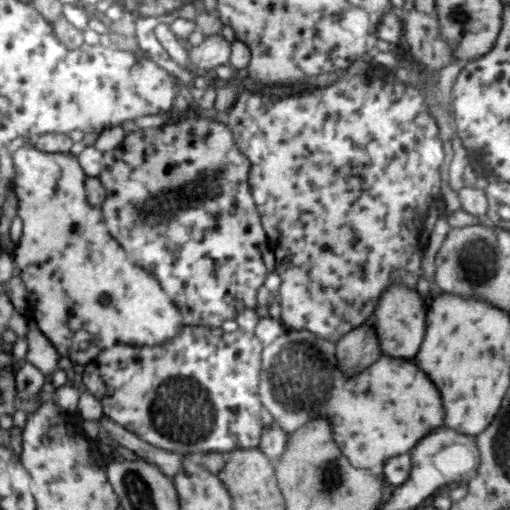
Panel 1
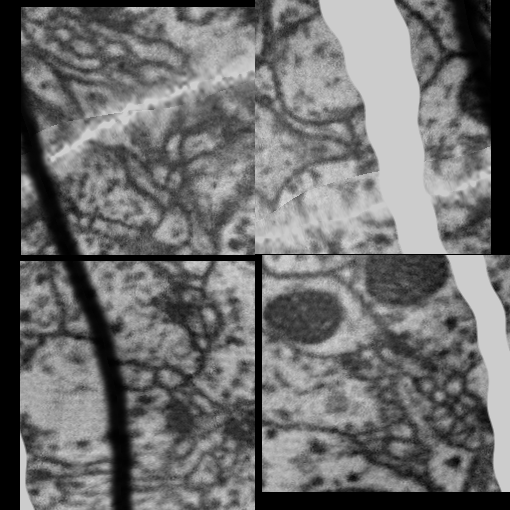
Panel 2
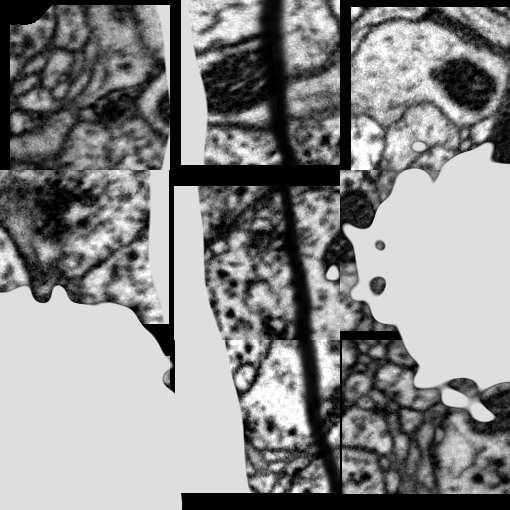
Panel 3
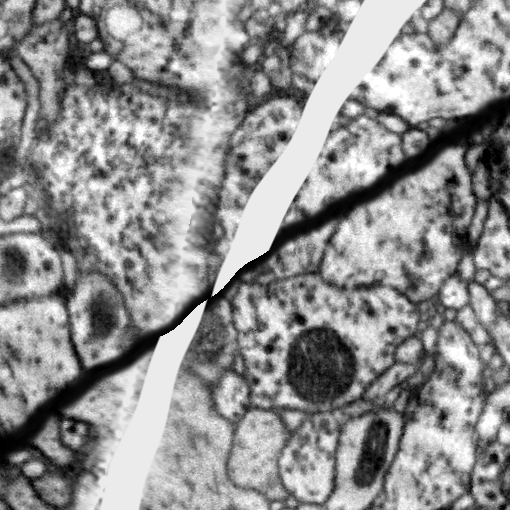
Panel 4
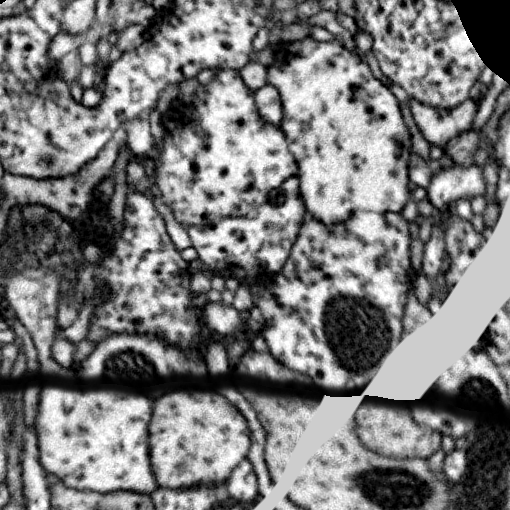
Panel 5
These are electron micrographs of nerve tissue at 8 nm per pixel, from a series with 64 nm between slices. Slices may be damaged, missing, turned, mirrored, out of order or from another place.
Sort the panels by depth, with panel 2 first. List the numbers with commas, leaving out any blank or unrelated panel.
2, 5, 3, 4, 1

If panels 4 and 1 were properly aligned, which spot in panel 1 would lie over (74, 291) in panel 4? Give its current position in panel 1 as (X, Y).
(420, 286)

